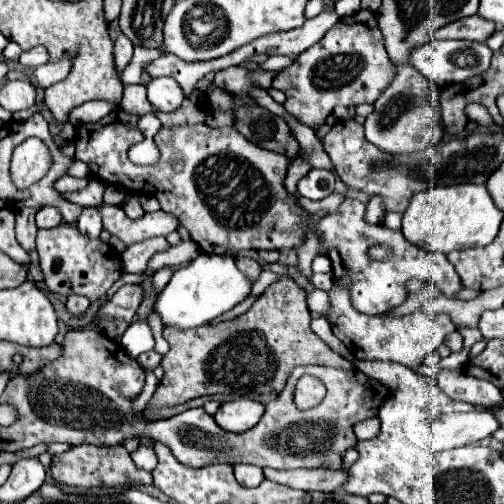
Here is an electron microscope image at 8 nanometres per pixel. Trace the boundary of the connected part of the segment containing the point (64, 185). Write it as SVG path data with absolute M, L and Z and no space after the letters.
M64 175L64 177L60 177L60 179L54 183L54 189L56 189L58 193L68 193L68 191L84 189L86 185L88 185L88 177L86 177L86 179L76 179L76 177Z

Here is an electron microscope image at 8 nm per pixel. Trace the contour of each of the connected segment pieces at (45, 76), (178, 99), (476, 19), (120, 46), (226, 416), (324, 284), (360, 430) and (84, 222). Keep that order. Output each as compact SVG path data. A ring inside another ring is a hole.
M68 53L68 55L64 55L64 59L58 59L58 61L54 61L54 63L46 63L46 65L36 67L36 69L34 69L36 85L46 89L46 87L62 81L62 79L68 75L70 67L72 67L72 57L74 57L74 55Z
M156 77L146 85L146 89L148 89L148 101L158 111L164 113L176 111L184 101L184 93L172 77Z
M480 15L464 17L458 21L452 21L432 33L434 39L470 39L470 41L485 42L492 33L496 25L488 19L482 19Z
M118 35L116 43L114 43L114 57L116 57L116 69L118 69L118 73L122 73L122 69L132 59L132 41L128 37Z
M236 399L236 401L222 403L214 419L224 431L244 433L260 421L262 413L264 413L262 403L250 401L250 399Z
M328 273L328 275L312 275L312 285L316 289L322 289L322 291L330 291L332 285L334 285L334 277Z
M378 417L366 419L366 421L358 423L358 425L356 425L356 437L358 437L358 439L372 439L372 437L376 437L378 431L380 431L378 425L380 425L380 423L378 423Z
M100 205L98 207L84 207L84 211L80 213L76 227L80 229L80 233L88 235L88 237L98 237L102 231L102 217L100 217Z

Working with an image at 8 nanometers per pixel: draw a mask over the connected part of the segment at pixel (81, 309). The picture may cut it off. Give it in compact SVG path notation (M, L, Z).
M70 295L70 297L68 297L66 309L68 309L68 313L70 313L72 317L84 315L88 307L90 307L90 301L88 301L88 299L84 299L84 297L80 297L80 295Z

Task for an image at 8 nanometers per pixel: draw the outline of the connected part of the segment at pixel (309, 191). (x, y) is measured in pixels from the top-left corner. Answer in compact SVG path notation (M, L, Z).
M312 169L306 177L298 181L298 193L306 199L318 201L328 197L334 191L334 183L336 183L336 177L330 171Z

